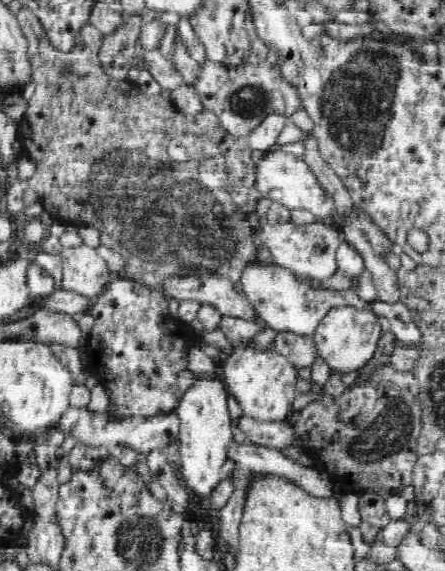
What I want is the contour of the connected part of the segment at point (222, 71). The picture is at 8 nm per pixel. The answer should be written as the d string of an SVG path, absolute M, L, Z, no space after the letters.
M206 59L202 63L201 75L195 81L193 89L205 109L210 110L220 123L223 130L235 138L245 138L255 130L263 119L273 111L285 114L287 119L303 107L298 90L281 77L281 68L269 62L257 64L227 65Z

